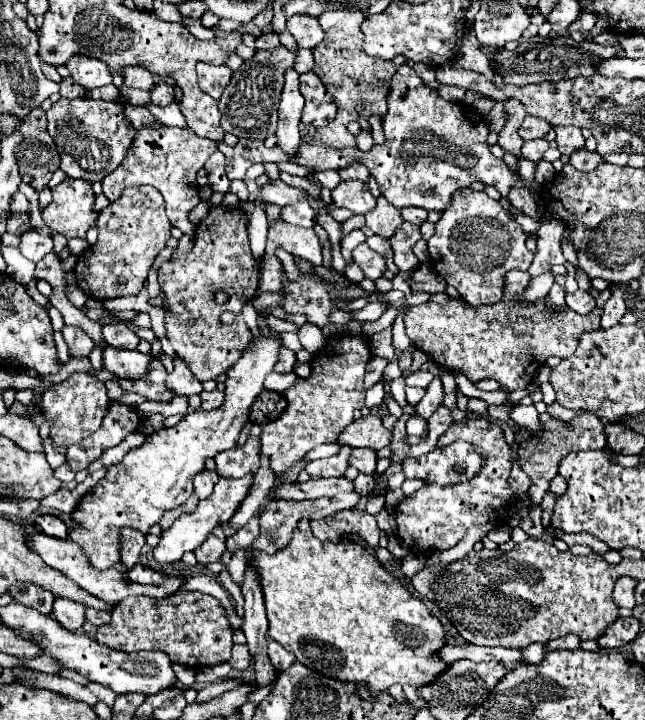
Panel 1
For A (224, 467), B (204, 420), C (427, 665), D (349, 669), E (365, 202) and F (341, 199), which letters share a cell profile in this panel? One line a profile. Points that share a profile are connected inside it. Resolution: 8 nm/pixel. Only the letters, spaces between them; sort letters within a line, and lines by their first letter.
A
B
C D
E F

